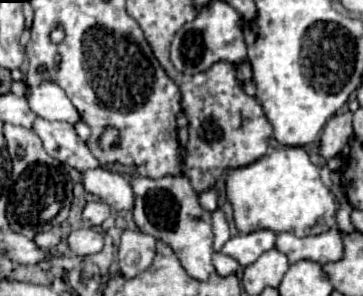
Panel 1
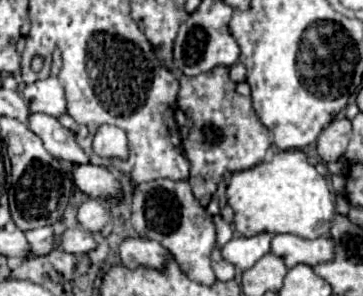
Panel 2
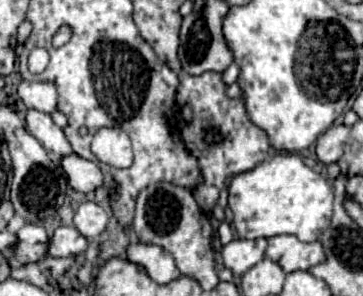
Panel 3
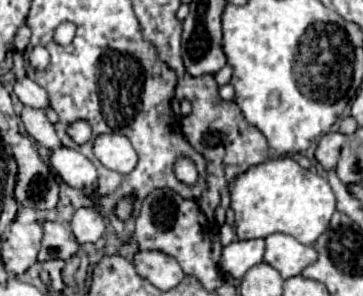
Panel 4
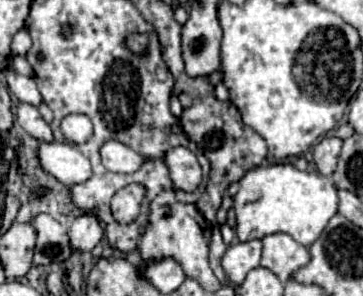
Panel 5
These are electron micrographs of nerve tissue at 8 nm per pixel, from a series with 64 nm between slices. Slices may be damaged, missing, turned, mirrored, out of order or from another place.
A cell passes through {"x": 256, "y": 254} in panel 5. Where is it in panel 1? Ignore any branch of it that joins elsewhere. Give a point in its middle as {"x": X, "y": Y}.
{"x": 246, "y": 249}

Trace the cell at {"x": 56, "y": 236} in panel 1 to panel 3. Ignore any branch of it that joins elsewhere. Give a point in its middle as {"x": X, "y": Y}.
{"x": 32, "y": 240}

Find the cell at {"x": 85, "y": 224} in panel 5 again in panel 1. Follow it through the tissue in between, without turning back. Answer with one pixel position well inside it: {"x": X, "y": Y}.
{"x": 95, "y": 214}

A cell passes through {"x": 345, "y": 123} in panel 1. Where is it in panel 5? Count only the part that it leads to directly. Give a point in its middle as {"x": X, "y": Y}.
{"x": 326, "y": 156}

